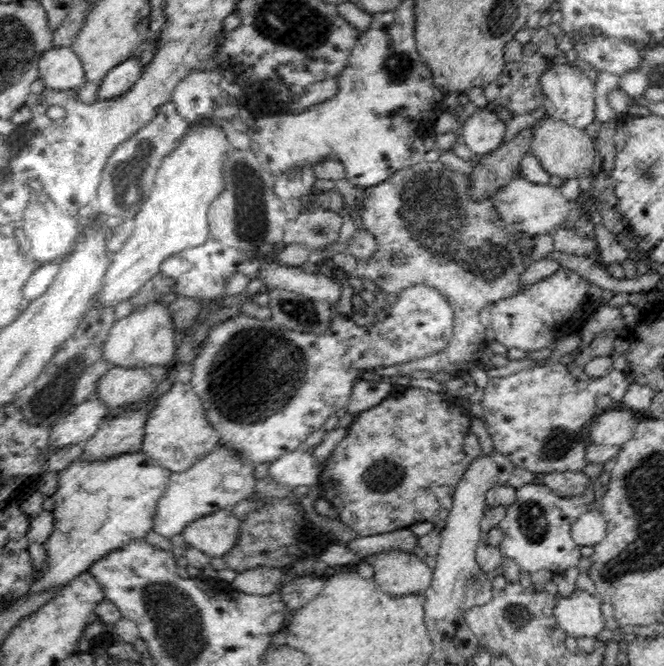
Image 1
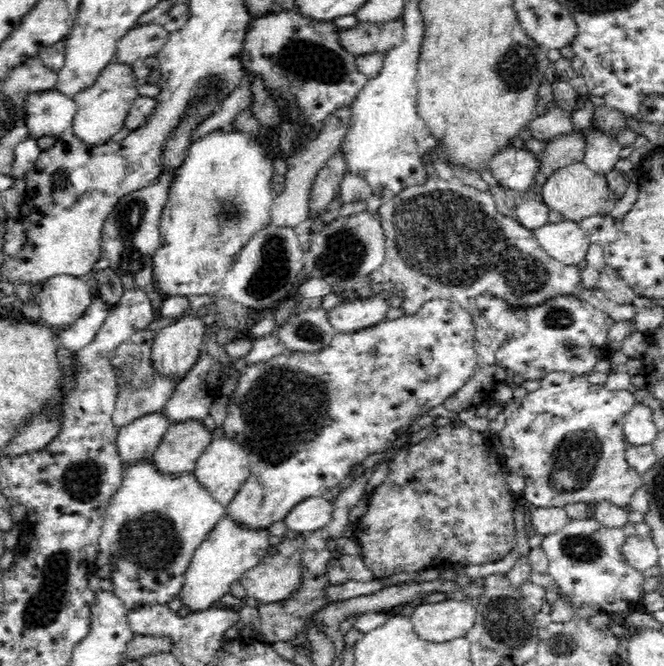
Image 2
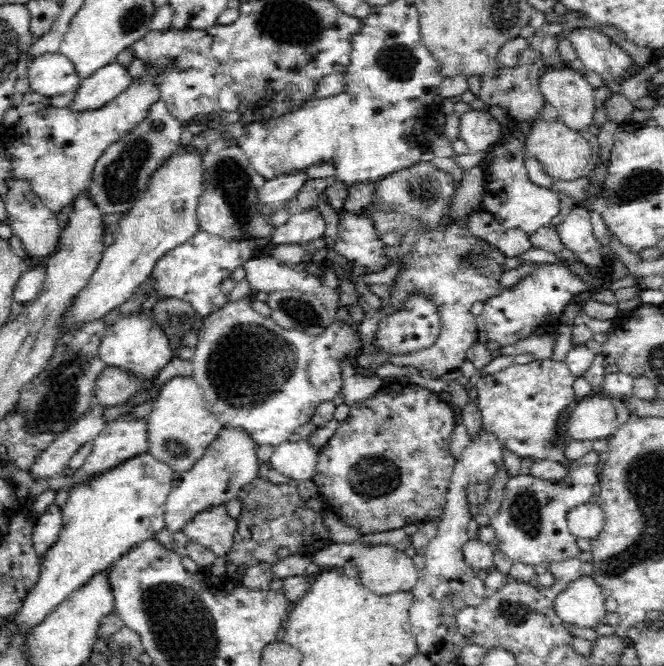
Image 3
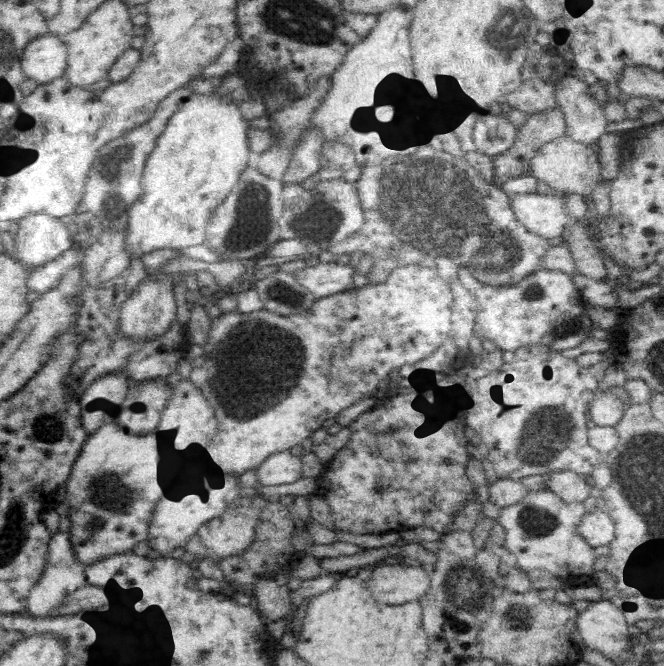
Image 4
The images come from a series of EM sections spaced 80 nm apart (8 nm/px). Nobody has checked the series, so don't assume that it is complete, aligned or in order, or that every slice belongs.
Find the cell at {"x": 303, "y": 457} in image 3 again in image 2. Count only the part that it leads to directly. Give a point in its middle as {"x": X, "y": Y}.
{"x": 308, "y": 515}

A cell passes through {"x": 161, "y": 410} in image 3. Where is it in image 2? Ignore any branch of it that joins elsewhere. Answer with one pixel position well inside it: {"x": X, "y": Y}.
{"x": 224, "y": 468}

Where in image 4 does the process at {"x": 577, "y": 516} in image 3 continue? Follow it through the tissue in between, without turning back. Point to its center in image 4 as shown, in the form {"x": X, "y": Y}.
{"x": 597, "y": 528}

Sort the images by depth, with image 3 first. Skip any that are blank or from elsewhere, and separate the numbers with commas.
3, 1, 4, 2

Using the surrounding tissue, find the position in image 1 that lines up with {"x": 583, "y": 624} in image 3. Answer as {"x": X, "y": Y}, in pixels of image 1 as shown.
{"x": 575, "y": 627}

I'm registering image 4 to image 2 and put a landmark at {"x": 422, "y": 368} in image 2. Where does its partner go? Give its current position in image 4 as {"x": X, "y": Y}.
{"x": 396, "y": 333}

